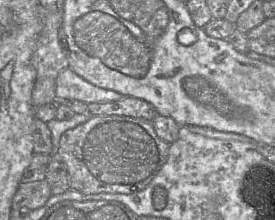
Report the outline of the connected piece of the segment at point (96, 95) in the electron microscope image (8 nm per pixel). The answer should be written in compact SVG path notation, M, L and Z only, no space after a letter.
M69 67L59 73L55 82L56 99L60 101L81 101L86 104L92 104L114 102L128 97L116 91L91 84Z

